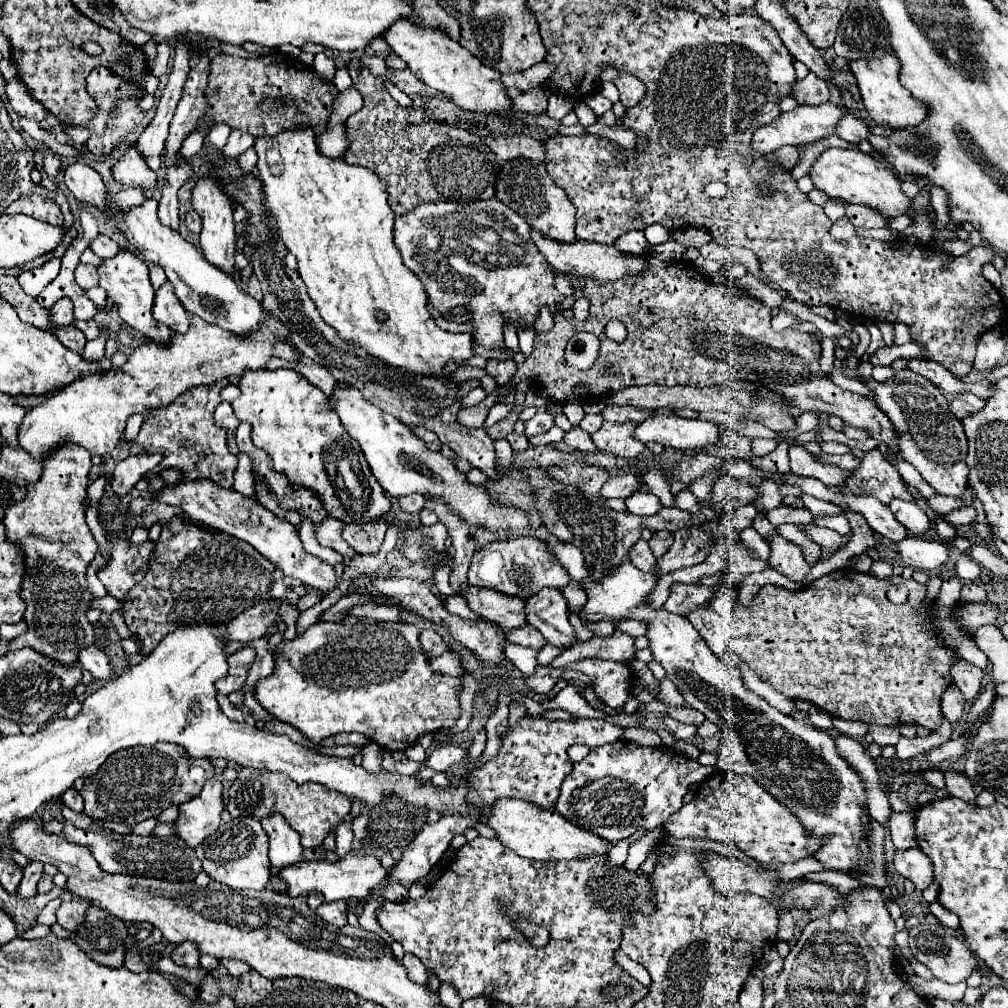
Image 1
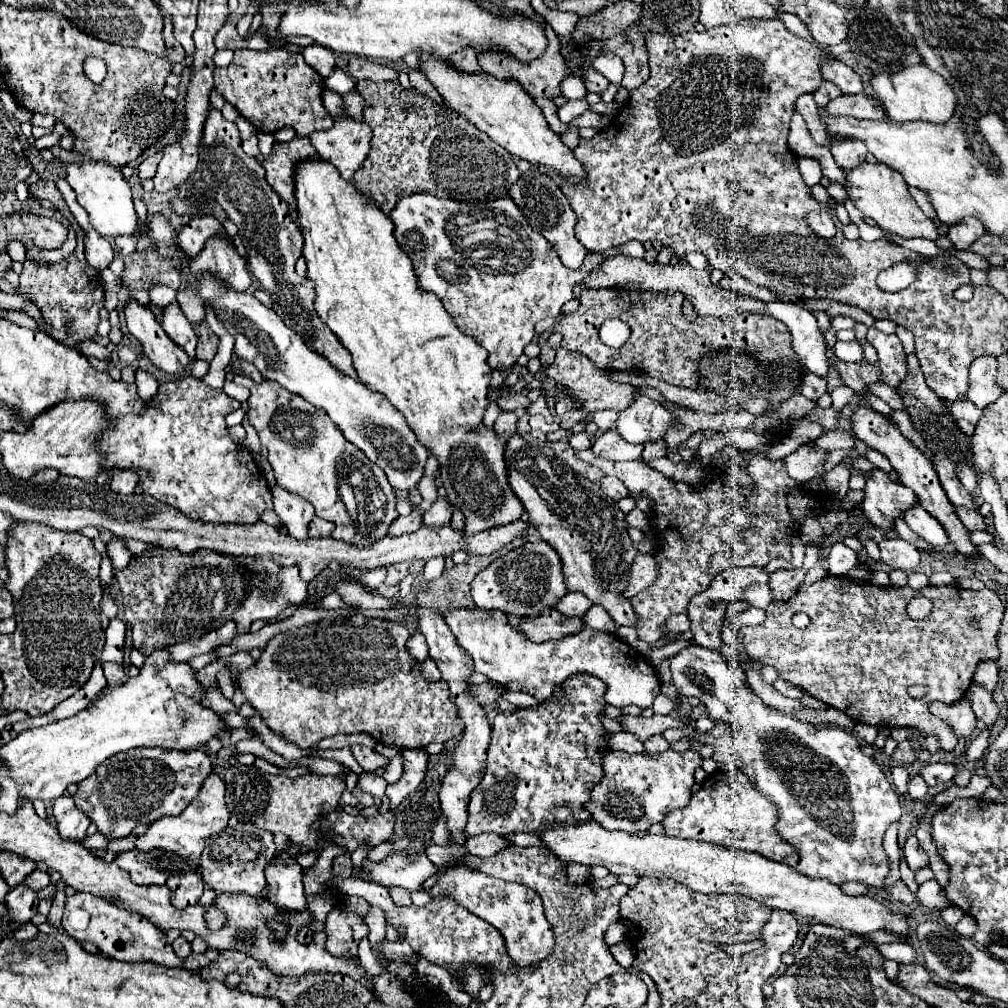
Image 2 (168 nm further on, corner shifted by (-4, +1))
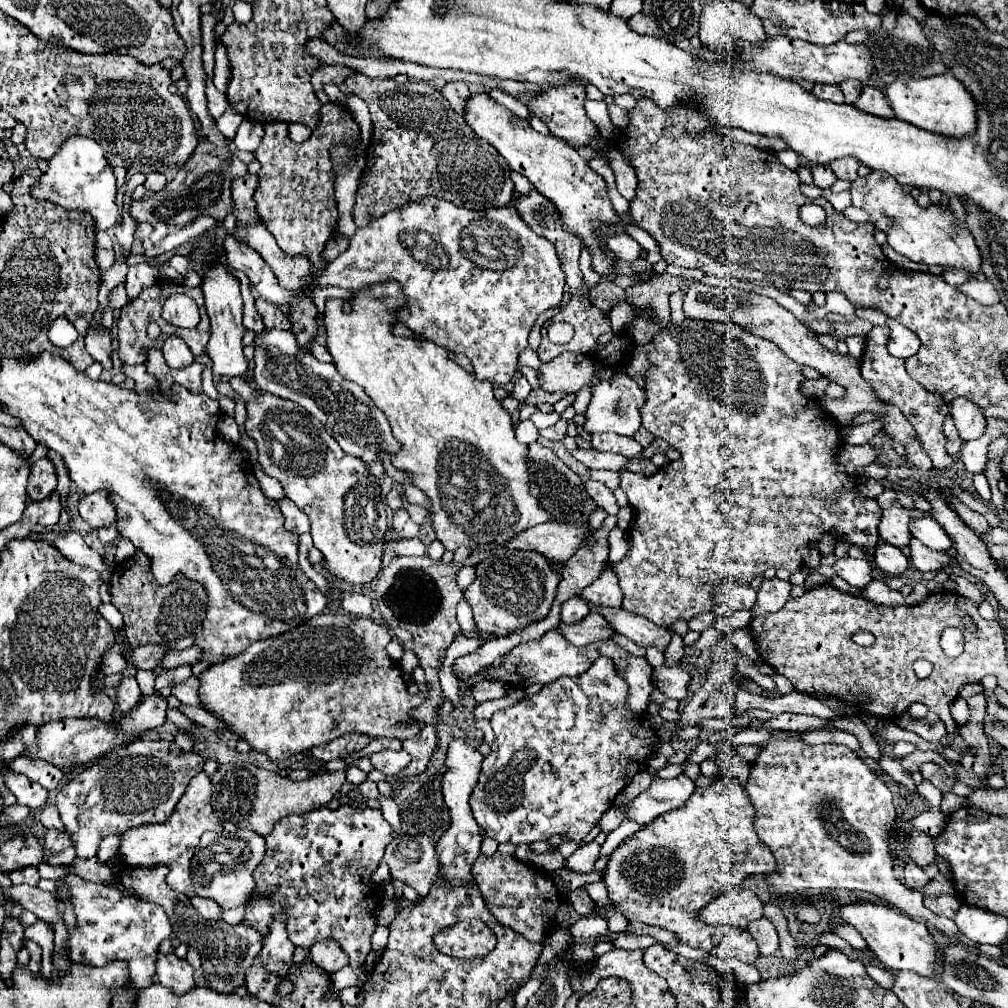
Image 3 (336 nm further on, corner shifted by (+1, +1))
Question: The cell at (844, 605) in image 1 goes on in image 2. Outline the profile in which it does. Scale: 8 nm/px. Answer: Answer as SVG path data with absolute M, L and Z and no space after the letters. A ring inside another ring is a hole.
M827 576L811 586L803 586L801 592L787 600L773 598L767 606L765 622L759 626L745 626L739 630L745 652L757 658L761 664L773 666L781 680L787 680L827 706L851 716L855 722L881 726L881 728L917 728L925 734L933 734L941 748L951 752L957 746L953 730L929 712L931 702L953 704L959 700L973 678L975 666L987 658L999 658L997 634L1001 628L1005 604L989 590L963 590L959 586L925 586L921 590L933 602L933 610L923 620L911 620L905 606L915 596L909 586L879 588L871 582L853 582L847 576ZM805 612L811 618L807 628L795 628L791 616ZM925 686L929 694L921 700L909 696L907 688Z

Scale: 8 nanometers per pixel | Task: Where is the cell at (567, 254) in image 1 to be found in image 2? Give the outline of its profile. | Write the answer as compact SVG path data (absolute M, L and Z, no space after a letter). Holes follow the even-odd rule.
M607 256L603 258L603 262L599 264L597 270L593 270L587 278L585 278L585 286L587 288L627 288L627 290L677 290L683 292L685 296L689 296L693 300L695 310L701 316L727 316L727 314L739 314L739 312L759 312L763 308L763 302L743 296L741 292L733 292L733 290L723 290L719 286L713 286L709 280L709 272L707 270L697 270L691 264L681 264L677 262L673 264L659 264L659 262L647 262L643 258L631 258L631 256Z

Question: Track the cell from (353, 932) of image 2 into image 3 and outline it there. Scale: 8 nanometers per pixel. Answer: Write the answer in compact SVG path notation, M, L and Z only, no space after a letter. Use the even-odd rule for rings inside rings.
M316 942L316 946L308 952L308 960L326 974L334 974L336 970L348 966L348 958L344 958L344 952L334 942Z

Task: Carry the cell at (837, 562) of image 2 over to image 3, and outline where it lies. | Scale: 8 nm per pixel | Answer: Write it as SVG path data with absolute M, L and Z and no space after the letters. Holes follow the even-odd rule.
M838 558L834 564L836 574L846 580L854 588L866 588L874 576L872 576L872 566L866 560L856 560L856 558Z

